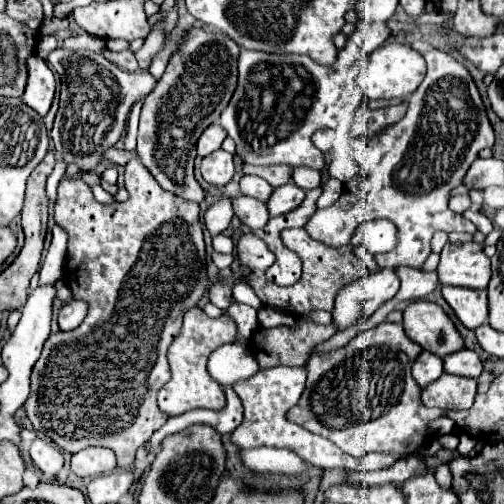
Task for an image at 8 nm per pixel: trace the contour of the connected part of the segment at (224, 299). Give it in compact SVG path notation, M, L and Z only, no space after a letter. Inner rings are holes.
M213 282L211 284L209 300L211 300L211 304L215 304L221 310L227 310L235 302L233 296L231 296L231 288L227 284L223 284L223 282Z

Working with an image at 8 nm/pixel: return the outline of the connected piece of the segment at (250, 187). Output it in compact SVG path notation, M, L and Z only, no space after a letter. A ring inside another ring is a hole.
M243 176L241 178L241 194L245 194L245 196L253 196L257 200L267 202L269 196L271 196L271 192L273 192L271 184L265 182L259 176Z

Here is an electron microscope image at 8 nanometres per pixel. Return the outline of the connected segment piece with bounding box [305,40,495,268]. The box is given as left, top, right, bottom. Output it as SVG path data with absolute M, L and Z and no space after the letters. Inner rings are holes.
M413 42L411 48L415 48L427 62L427 76L421 82L421 86L409 96L409 106L405 116L383 128L377 134L371 134L365 138L365 150L363 150L363 160L359 160L359 172L353 180L349 180L343 188L343 196L329 208L317 210L313 218L307 222L305 230L309 236L317 242L323 242L331 248L341 248L351 244L351 238L357 230L357 226L365 220L375 220L375 218L387 218L391 220L397 230L399 230L399 242L389 254L377 254L375 260L379 266L411 266L411 268L421 268L427 256L431 254L431 236L435 230L445 230L445 232L469 232L475 234L477 228L465 220L461 214L455 214L449 210L449 194L453 188L457 188L469 166L479 158L479 150L491 148L495 142L495 134L491 128L491 122L485 112L485 104L481 100L481 94L477 90L477 84L467 70L465 64L455 60L451 54L433 48L429 42Z

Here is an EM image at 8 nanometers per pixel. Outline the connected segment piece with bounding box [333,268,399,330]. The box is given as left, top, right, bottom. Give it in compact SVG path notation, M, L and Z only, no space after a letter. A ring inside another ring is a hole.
M381 268L357 282L347 284L335 296L333 324L339 330L349 328L357 318L373 314L381 304L391 300L399 290L399 278L389 270Z

